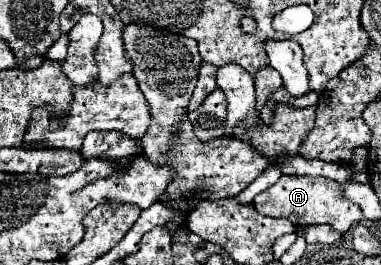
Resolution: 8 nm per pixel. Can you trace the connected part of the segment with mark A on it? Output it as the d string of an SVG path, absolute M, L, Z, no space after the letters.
M282 175L278 183L274 183L272 187L268 187L254 198L254 206L260 214L268 217L286 217L298 227L328 223L342 235L364 219L360 207L354 207L354 203L344 199L338 183L334 183L328 177Z

